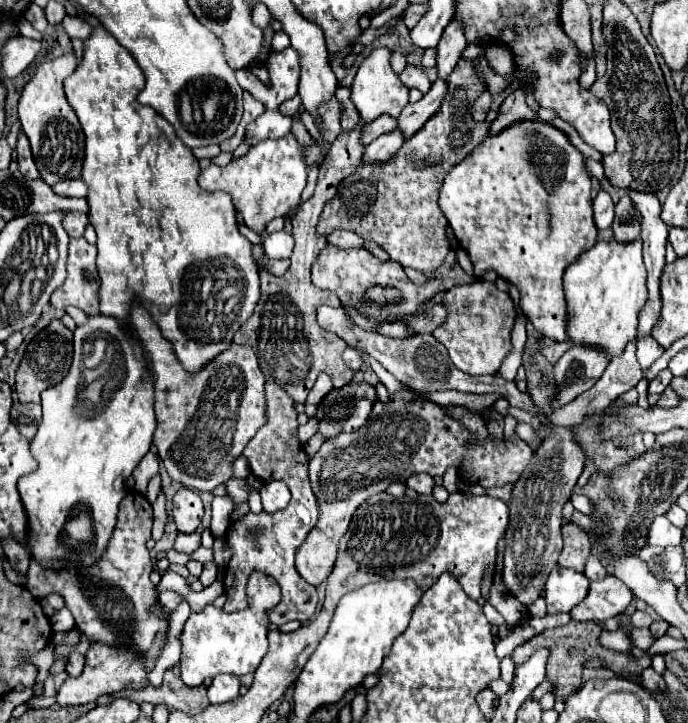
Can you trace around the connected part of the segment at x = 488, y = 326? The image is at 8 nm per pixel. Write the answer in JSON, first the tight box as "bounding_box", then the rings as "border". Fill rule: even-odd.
{"bounding_box":[433,280,517,376],"border":[[[477,280],[467,286],[449,288],[441,298],[441,304],[447,306],[447,318],[433,332],[449,350],[453,364],[471,376],[485,376],[499,370],[503,358],[511,350],[511,330],[517,318],[509,294],[501,292],[493,282]]]}

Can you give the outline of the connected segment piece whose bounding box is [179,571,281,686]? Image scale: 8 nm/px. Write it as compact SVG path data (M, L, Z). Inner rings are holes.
M254 571L248 578L246 592L248 593L249 608L227 614L221 608L209 604L205 610L191 614L183 634L183 656L181 656L181 680L187 686L201 686L205 678L213 678L217 674L233 674L243 676L257 670L263 654L267 652L267 632L269 632L269 616L267 612L279 604L279 584L269 574Z

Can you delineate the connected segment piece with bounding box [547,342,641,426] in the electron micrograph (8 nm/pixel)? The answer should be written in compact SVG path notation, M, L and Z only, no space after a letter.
M629 342L627 348L625 348L625 352L623 352L623 356L613 358L609 362L609 366L605 368L603 376L597 380L597 384L591 390L583 392L571 404L555 410L551 416L547 416L547 422L551 422L551 426L573 426L573 424L581 424L587 416L593 416L593 414L603 412L613 400L617 400L619 396L623 396L627 390L635 388L639 380L641 380L641 366L639 366L639 362L635 358L635 342Z

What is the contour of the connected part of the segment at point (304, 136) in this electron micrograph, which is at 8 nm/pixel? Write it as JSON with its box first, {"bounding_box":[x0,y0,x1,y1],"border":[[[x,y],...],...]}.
{"bounding_box":[291,112,313,146],"border":[[[300,112],[296,113],[293,118],[291,132],[297,138],[298,142],[303,146],[310,146],[313,143],[313,138],[306,130],[305,126],[299,120]]]}

